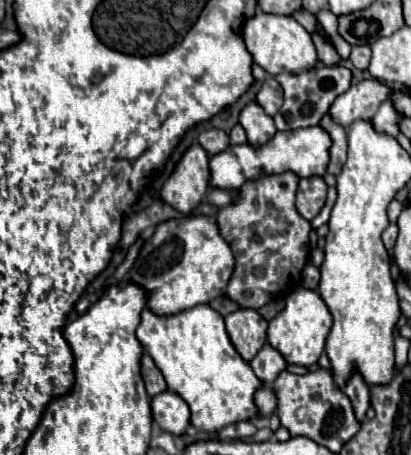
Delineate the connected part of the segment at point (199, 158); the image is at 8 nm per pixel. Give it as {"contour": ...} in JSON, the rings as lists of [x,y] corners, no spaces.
{"contour":[[[193,144],[163,184],[161,198],[183,214],[191,212],[209,186],[207,162],[209,154],[199,144]]]}

